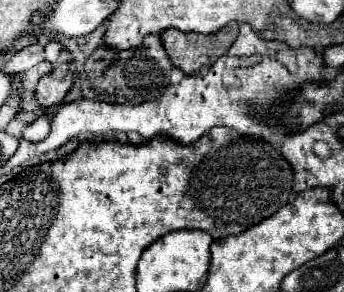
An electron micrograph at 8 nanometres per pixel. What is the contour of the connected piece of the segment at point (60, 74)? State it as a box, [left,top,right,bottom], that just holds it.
[35,64,71,108]

